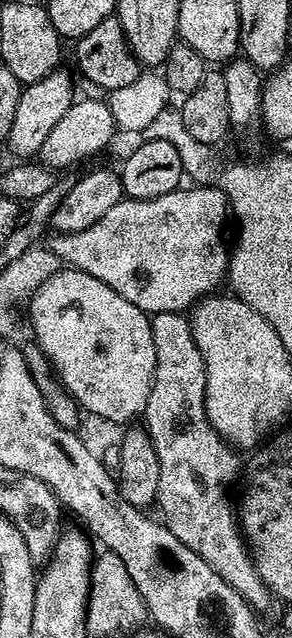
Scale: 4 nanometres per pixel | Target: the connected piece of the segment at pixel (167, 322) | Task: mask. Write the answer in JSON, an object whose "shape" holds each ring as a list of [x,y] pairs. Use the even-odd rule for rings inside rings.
{"shape":[[[155,312],[150,316],[150,325],[152,326],[152,342],[156,342],[156,370],[154,371],[152,390],[148,394],[148,402],[146,403],[144,427],[152,438],[152,446],[156,446],[156,458],[160,462],[160,482],[158,483],[158,498],[156,504],[157,507],[162,507],[162,513],[160,513],[161,519],[164,521],[166,527],[172,530],[172,534],[176,534],[176,538],[180,538],[180,542],[184,542],[184,546],[188,546],[188,550],[192,550],[204,562],[208,562],[208,566],[212,566],[212,570],[216,570],[216,574],[220,574],[220,578],[224,578],[224,582],[232,590],[239,592],[250,608],[254,610],[266,608],[272,603],[270,591],[266,589],[265,582],[260,578],[260,574],[254,565],[254,559],[250,557],[250,550],[246,547],[246,538],[242,535],[242,529],[238,522],[235,501],[234,504],[230,501],[230,487],[233,486],[234,479],[236,479],[236,484],[240,476],[240,460],[238,464],[239,453],[223,440],[222,435],[212,426],[212,422],[206,413],[206,363],[200,354],[200,346],[196,344],[196,338],[190,329],[190,321],[181,312]]]}

